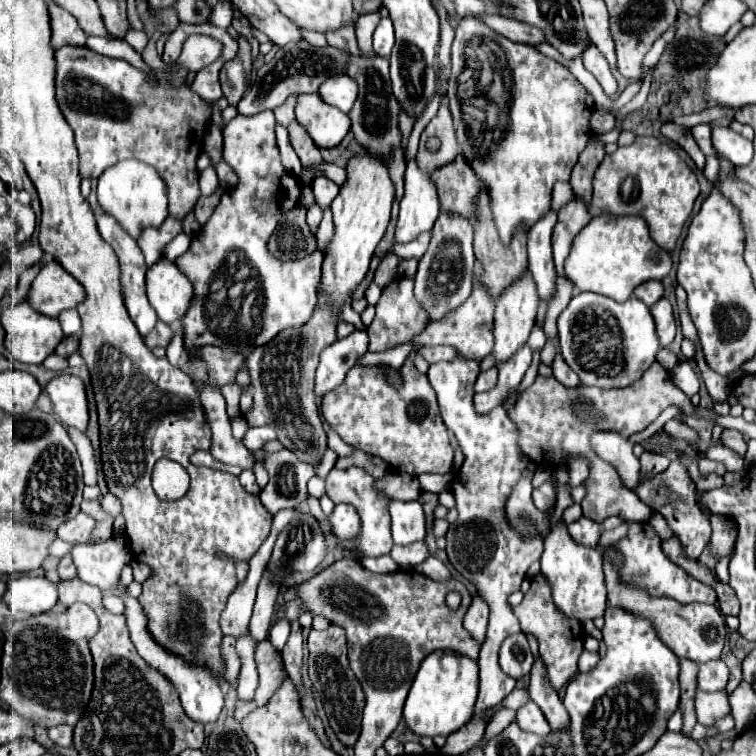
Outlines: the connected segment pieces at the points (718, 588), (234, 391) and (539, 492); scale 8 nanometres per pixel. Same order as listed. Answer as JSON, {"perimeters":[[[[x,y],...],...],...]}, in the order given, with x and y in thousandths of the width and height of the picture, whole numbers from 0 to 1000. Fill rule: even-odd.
{"perimeters":[[[[946,772],[946,783],[948,783],[954,810],[959,815],[975,815],[978,812],[978,794],[972,788],[972,780],[967,780],[964,772]]],[[[313,505],[298,508],[298,513],[292,516],[292,519],[295,519],[295,526],[300,529],[300,548],[303,548],[303,553],[311,553],[311,550],[319,548],[319,545],[316,545],[316,526],[319,526],[321,516],[324,516],[324,513],[316,511]]],[[[724,635],[716,646],[705,648],[705,664],[713,675],[724,675],[724,672],[731,672],[734,667],[734,648],[731,648],[731,638]]]]}

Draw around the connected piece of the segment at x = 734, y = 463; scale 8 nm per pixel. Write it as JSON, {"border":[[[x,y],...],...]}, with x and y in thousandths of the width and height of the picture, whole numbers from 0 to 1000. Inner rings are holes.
{"border":[[[940,590],[940,593],[935,595],[935,606],[948,608],[948,611],[956,611],[956,614],[962,616],[962,622],[964,622],[964,624],[980,622],[980,619],[985,616],[983,606],[980,606],[972,595],[967,595],[967,593],[956,593],[956,590],[948,590],[948,593],[943,593],[943,590]]]}

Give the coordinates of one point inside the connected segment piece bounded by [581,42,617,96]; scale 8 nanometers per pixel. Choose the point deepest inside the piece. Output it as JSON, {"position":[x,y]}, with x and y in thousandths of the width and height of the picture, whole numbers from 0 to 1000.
{"position":[786,81]}

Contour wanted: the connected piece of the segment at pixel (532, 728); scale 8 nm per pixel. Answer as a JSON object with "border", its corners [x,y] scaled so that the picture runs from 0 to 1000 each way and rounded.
{"border":[[[702,926],[684,939],[681,955],[687,955],[687,963],[694,966],[694,968],[705,968],[705,971],[713,971],[713,974],[726,968],[726,958],[724,958],[716,937]]]}

